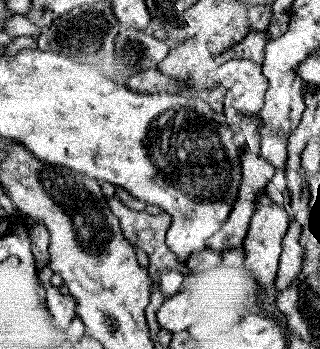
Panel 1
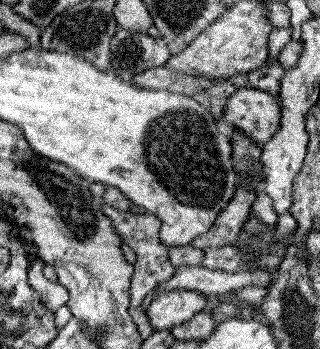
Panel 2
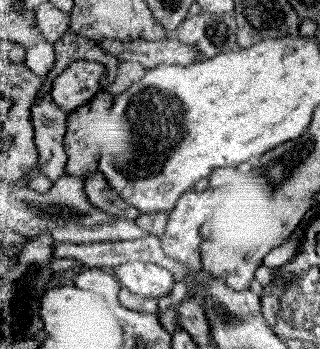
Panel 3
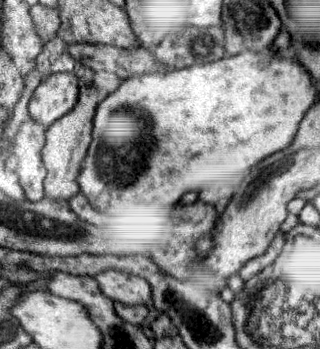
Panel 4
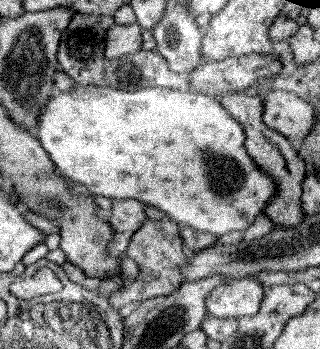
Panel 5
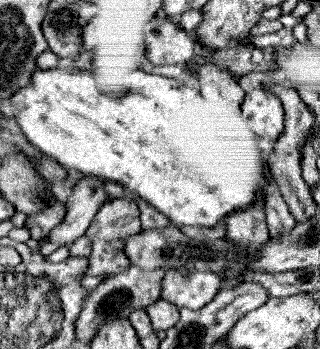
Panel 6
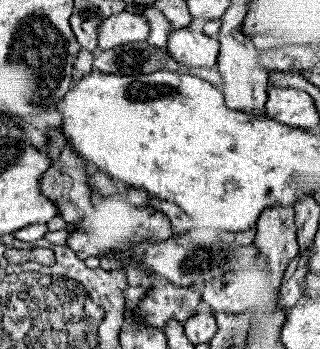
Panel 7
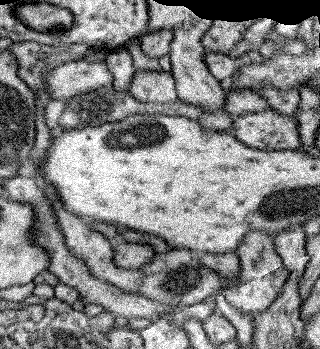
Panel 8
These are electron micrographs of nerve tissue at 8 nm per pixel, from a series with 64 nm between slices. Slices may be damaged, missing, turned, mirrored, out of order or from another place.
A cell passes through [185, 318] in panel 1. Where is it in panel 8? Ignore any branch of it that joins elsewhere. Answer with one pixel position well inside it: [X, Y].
[254, 291]

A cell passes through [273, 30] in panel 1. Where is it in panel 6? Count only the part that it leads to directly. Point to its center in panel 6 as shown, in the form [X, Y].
[266, 27]

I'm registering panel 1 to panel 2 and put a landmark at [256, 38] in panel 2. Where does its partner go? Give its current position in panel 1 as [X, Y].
[243, 7]

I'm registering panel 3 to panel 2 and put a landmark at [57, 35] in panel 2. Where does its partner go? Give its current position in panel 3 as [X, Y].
[287, 17]

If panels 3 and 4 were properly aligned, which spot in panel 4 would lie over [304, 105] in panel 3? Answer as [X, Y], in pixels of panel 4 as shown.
[291, 116]

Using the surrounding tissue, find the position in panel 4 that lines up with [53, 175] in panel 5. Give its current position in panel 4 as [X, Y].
[290, 147]

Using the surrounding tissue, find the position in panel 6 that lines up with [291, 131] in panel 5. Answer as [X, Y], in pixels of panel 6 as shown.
[263, 131]

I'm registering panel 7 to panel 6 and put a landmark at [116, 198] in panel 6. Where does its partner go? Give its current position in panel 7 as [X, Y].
[145, 209]

